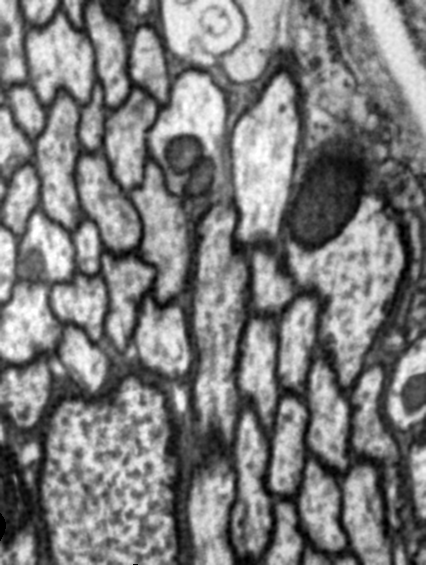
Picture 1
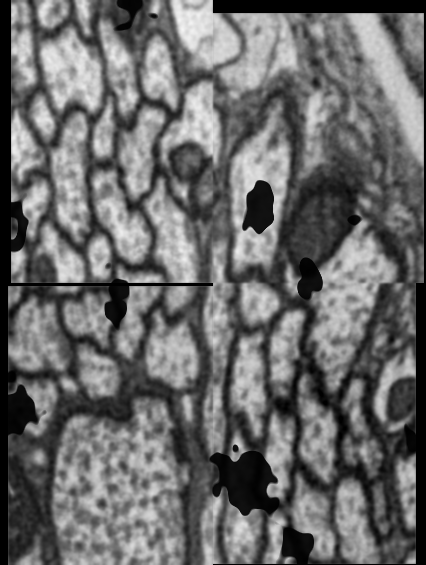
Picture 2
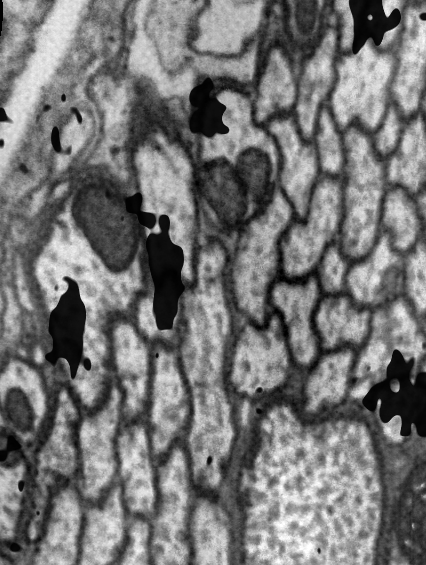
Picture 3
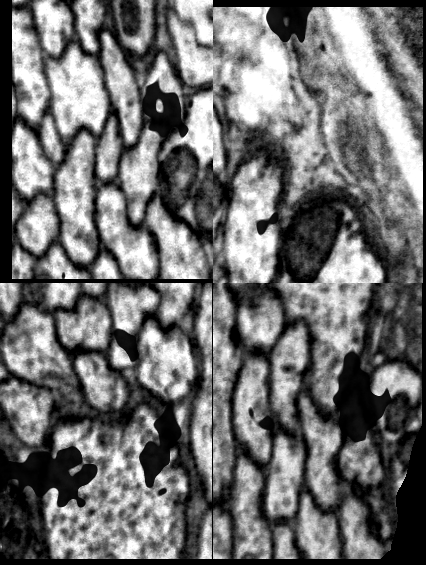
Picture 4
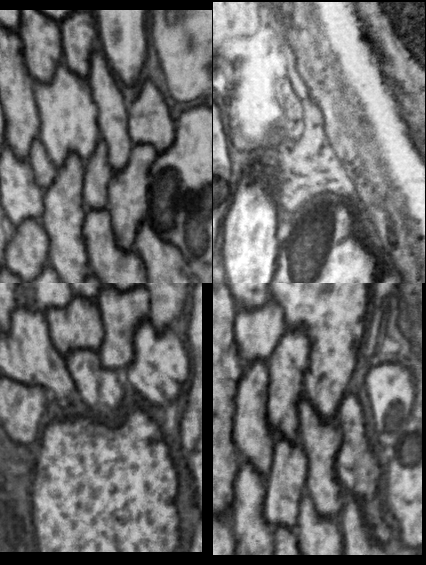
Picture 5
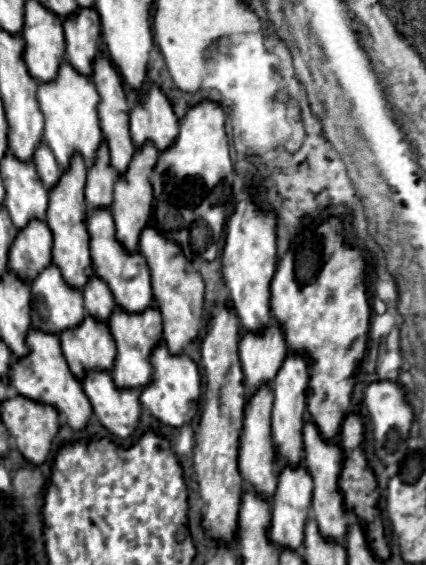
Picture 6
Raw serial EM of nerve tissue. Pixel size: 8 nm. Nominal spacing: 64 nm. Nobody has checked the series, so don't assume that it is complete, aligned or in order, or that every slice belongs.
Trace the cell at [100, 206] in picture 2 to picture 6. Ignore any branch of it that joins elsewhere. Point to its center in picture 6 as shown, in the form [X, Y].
[127, 274]

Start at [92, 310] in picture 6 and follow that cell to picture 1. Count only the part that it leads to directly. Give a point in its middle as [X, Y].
[88, 244]

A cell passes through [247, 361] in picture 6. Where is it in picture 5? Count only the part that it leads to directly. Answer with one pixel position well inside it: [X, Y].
[257, 332]

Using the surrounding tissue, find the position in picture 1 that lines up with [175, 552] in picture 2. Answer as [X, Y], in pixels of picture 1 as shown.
[168, 549]

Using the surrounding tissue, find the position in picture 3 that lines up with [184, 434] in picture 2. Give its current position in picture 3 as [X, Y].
[248, 431]

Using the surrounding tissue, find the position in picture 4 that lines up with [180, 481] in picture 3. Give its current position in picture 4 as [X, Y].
[240, 475]

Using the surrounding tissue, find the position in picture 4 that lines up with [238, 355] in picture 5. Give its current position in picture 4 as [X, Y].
[237, 360]

